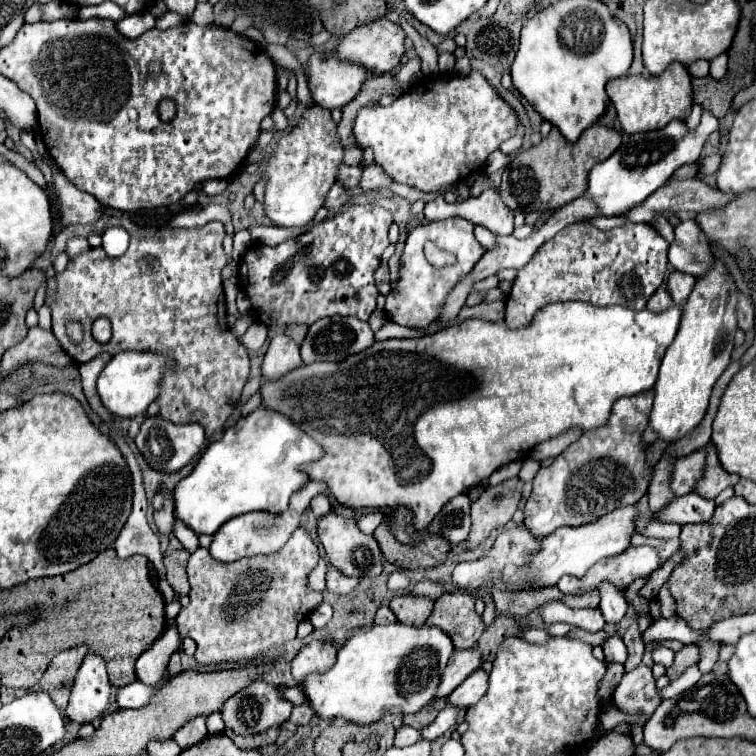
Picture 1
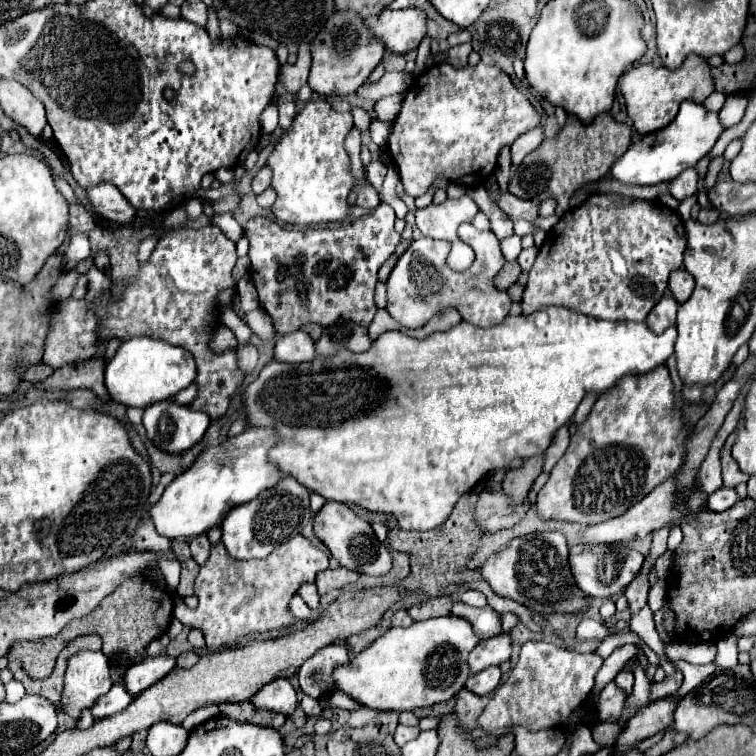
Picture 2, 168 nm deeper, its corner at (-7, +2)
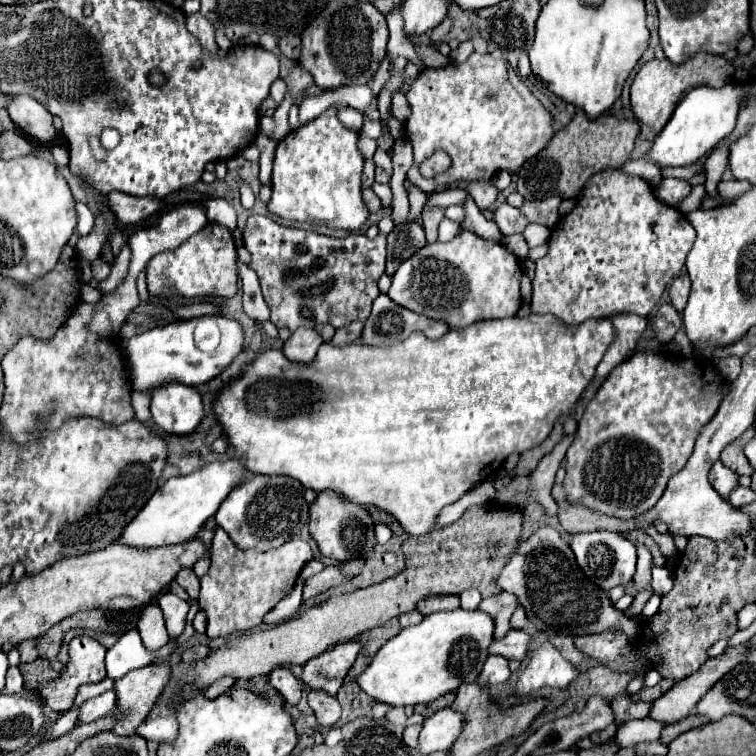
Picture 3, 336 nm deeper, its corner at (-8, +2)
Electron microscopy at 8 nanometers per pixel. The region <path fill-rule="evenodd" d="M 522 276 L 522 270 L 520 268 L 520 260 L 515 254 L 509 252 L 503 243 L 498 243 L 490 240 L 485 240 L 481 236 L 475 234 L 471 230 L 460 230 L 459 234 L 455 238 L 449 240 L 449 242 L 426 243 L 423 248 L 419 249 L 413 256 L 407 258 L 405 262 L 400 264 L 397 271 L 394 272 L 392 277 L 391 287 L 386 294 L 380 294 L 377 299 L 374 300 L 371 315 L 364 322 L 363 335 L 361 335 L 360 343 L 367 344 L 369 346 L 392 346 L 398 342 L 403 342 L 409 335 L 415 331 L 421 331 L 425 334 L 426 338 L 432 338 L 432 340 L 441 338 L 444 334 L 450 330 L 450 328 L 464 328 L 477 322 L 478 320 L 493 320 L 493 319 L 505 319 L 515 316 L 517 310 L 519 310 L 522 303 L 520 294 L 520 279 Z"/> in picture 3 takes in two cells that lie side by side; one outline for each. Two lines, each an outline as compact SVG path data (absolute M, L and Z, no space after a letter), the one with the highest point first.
M460 230L449 242L426 243L400 264L386 292L392 302L416 314L464 328L478 320L515 316L522 303L520 260L503 243L485 240L471 230Z
M379 293L373 302L371 315L364 322L359 342L369 346L392 346L403 342L415 331L435 340L449 330L449 324L411 312L392 302L387 294Z

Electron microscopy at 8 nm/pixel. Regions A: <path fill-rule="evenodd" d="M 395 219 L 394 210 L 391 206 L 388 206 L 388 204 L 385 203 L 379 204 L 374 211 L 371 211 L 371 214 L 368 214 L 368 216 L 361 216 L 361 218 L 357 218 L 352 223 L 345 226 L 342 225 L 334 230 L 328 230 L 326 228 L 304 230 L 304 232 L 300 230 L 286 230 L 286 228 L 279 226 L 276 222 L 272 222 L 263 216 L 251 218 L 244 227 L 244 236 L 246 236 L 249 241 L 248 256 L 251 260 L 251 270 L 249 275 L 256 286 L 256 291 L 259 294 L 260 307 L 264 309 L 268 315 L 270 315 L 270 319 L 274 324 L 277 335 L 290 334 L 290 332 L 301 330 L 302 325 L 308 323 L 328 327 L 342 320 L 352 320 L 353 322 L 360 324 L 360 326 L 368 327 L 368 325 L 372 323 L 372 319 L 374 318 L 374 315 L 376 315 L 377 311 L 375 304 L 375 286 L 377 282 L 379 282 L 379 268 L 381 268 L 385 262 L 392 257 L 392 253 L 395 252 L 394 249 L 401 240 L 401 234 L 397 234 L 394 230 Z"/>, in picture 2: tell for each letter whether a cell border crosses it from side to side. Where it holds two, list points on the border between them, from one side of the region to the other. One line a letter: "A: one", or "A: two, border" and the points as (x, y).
A: one

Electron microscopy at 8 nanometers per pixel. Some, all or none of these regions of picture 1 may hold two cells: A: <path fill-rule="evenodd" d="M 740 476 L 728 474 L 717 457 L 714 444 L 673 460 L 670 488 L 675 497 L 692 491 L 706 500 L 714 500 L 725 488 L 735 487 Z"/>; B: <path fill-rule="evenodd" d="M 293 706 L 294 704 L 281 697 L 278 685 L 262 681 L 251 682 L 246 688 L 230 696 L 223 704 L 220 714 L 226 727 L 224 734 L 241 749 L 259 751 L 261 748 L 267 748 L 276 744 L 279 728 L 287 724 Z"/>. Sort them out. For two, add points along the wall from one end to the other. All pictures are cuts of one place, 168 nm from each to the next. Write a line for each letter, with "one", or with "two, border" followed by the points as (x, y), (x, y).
A: two, border (706, 449), (702, 473), (692, 490)
B: two, border (226, 729), (231, 729), (241, 735), (258, 733), (274, 726), (278, 729)

